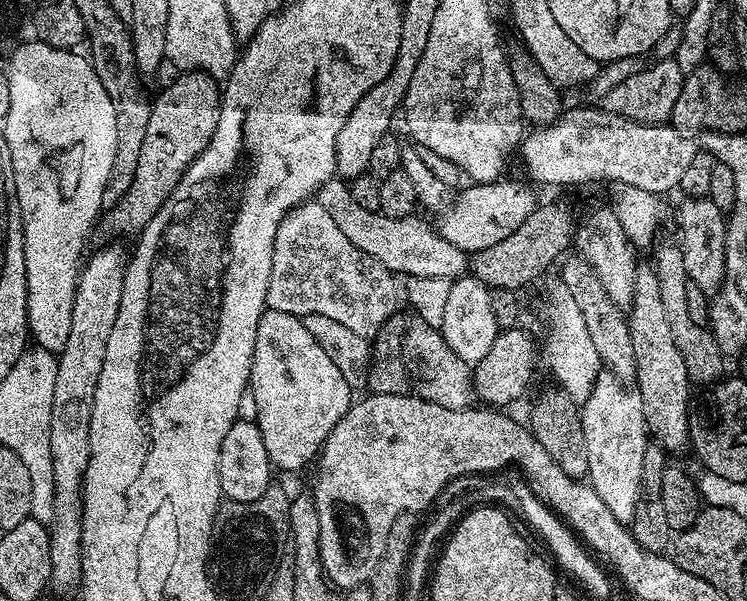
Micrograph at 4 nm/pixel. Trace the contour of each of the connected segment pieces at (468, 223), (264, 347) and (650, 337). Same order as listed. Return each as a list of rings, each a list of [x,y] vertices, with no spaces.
[[[501,178],[492,184],[473,183],[468,186],[472,188],[465,187],[453,199],[447,211],[439,217],[441,220],[438,223],[438,231],[444,235],[446,242],[454,242],[454,246],[466,254],[481,252],[486,250],[486,246],[494,246],[502,242],[502,238],[514,234],[514,230],[518,230],[518,226],[530,218],[538,206],[538,199],[526,185],[508,179]]]
[[[268,308],[258,322],[258,338],[254,338],[254,358],[250,387],[257,403],[256,425],[262,430],[262,442],[266,442],[266,454],[280,472],[299,473],[308,463],[319,457],[326,438],[340,419],[348,413],[354,403],[354,389],[342,378],[338,366],[314,342],[310,330],[306,330],[303,319],[282,310]]]
[[[637,263],[634,274],[634,298],[631,308],[627,309],[626,319],[630,330],[630,343],[633,344],[636,355],[634,384],[642,398],[644,422],[648,425],[651,439],[669,453],[676,452],[679,448],[687,449],[689,447],[690,381],[686,362],[682,362],[682,353],[674,343],[668,319],[666,319],[658,290],[656,270],[651,263]]]

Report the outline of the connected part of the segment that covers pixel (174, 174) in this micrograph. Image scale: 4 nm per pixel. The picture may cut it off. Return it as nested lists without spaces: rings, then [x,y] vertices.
[[[184,70],[173,84],[168,84],[156,100],[151,101],[150,122],[146,122],[146,138],[142,154],[138,154],[138,170],[130,190],[107,213],[108,224],[116,232],[139,233],[150,218],[168,200],[176,183],[210,142],[218,126],[222,88],[205,72]]]

